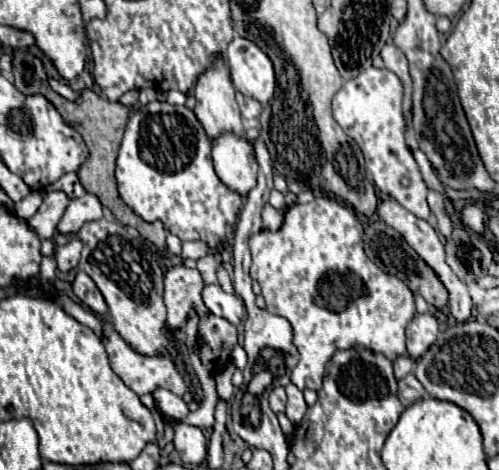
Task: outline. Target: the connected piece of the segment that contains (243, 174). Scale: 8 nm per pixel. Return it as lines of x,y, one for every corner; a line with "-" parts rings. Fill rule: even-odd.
220,135
212,143
212,157
220,181
230,187
230,191
246,197
256,185
258,171
252,145
234,135

